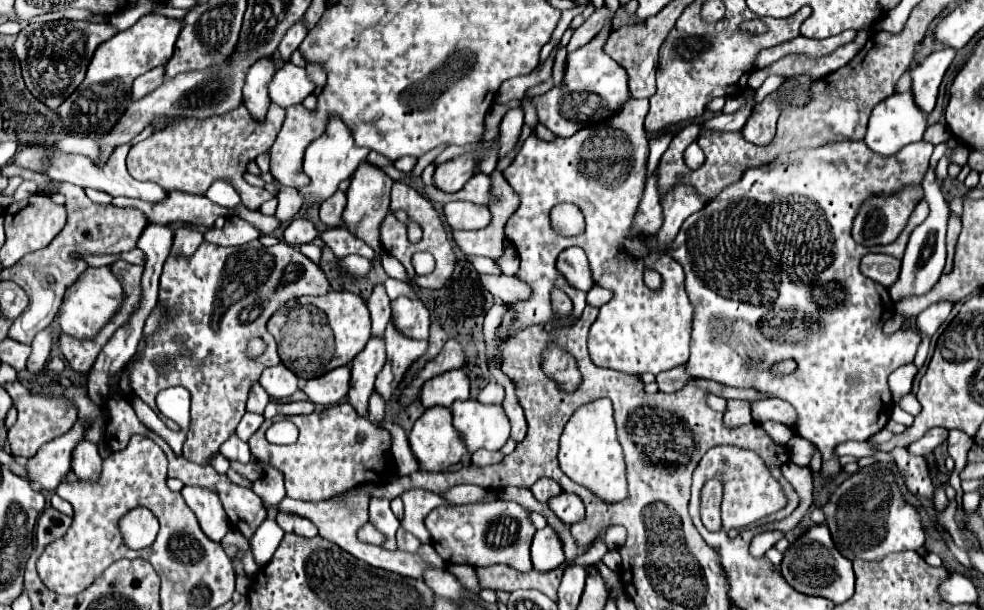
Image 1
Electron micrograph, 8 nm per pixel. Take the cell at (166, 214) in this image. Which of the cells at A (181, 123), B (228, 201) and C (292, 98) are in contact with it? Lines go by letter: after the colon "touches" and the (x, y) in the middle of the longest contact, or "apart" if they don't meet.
A: touches (185, 192)
B: touches (217, 204)
C: apart

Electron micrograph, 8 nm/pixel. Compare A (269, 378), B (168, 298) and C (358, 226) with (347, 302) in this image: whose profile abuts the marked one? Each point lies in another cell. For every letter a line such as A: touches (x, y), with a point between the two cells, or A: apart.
A: touches (291, 371)
B: touches (279, 308)
C: apart

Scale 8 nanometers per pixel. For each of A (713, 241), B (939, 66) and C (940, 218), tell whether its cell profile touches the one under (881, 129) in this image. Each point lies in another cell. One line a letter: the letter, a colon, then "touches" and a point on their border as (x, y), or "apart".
A: touches (888, 155)
B: touches (917, 104)
C: apart

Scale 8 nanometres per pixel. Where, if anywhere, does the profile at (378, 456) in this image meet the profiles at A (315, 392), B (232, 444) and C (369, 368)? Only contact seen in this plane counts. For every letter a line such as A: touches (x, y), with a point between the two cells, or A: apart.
A: touches (333, 404)
B: touches (250, 450)
C: touches (355, 410)

